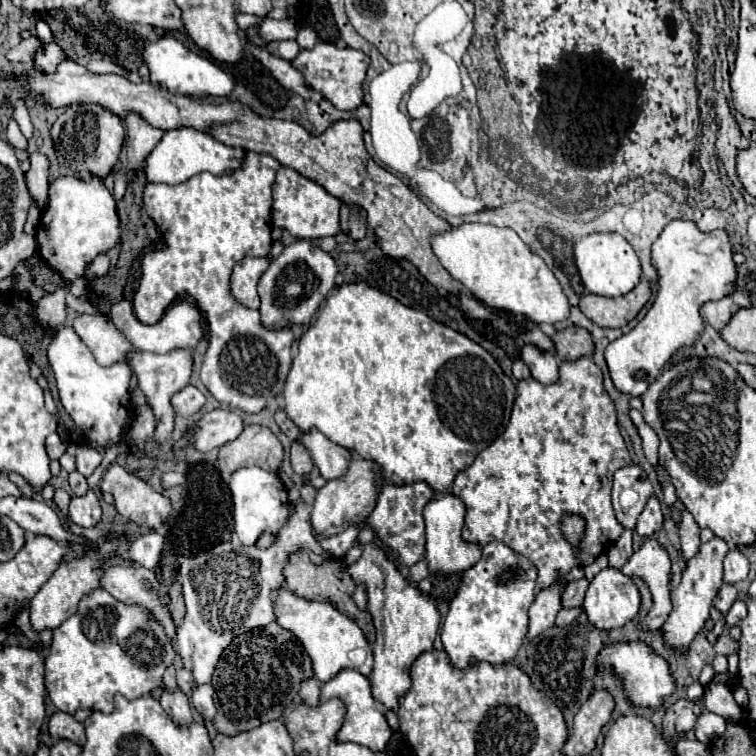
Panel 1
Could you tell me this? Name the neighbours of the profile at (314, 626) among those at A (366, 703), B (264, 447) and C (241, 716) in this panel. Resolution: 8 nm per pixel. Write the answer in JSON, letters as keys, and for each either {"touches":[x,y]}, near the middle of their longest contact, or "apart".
{"A":{"touches":[346,669]},"B":"apart","C":{"touches":[300,642]}}

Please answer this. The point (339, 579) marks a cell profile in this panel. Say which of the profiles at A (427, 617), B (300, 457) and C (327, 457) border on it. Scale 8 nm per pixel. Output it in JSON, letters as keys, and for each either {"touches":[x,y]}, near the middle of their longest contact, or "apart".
{"A":{"touches":[373,626]},"B":"apart","C":"apart"}

